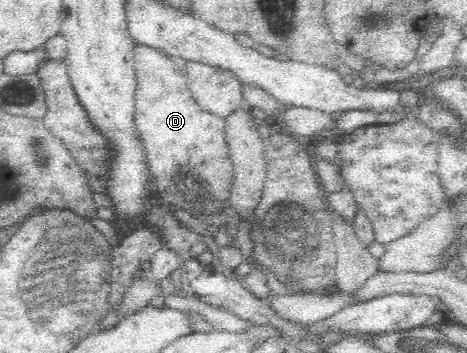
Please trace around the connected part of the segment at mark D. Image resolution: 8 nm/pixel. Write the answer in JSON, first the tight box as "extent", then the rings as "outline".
{"extent":[133,44,236,218],"outline":[[[139,44],[134,50],[133,60],[135,68],[133,135],[141,140],[150,181],[158,194],[170,203],[172,210],[184,209],[189,214],[194,213],[192,217],[195,218],[199,215],[211,217],[223,213],[223,209],[232,207],[230,195],[236,180],[228,144],[227,121],[203,111],[199,104],[195,103],[188,88],[185,72],[172,59],[164,57],[160,51]]]}

